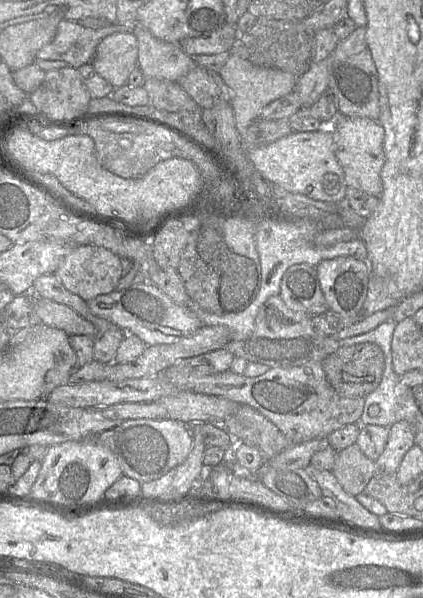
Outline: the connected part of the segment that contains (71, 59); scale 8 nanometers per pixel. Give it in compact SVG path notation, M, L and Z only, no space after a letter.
M61 19L53 41L42 47L36 59L63 61L78 69L91 63L98 43L116 33L133 33L132 26L110 24L94 30L80 26L77 22Z

